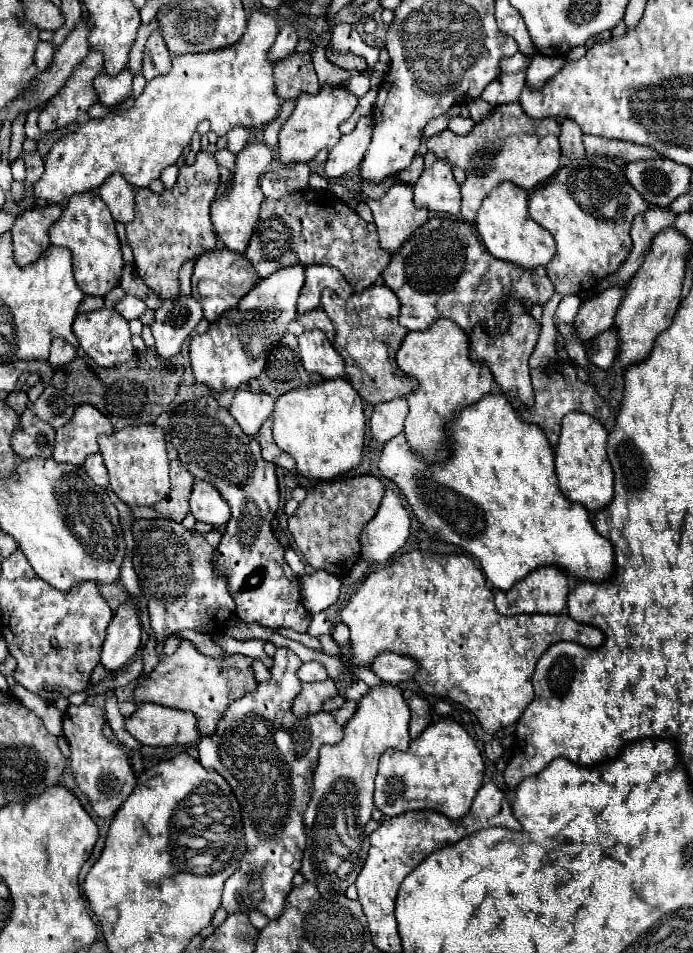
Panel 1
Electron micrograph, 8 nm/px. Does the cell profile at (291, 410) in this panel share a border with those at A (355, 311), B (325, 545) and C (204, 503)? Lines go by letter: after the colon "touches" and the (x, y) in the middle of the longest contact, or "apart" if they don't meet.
A: touches (355, 389)
B: touches (329, 479)
C: apart

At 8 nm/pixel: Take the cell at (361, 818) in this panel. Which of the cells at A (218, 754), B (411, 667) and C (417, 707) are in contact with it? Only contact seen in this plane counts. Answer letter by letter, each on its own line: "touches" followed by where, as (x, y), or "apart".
A: touches (311, 795)
B: touches (389, 682)
C: touches (410, 715)

